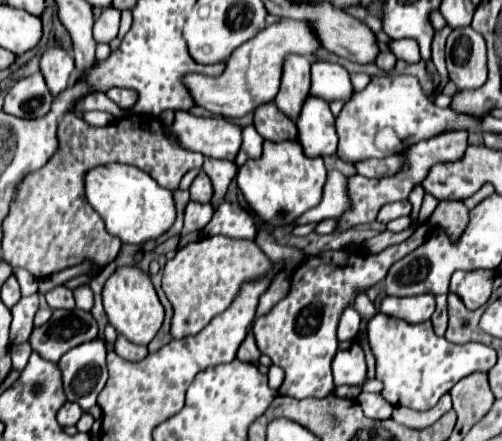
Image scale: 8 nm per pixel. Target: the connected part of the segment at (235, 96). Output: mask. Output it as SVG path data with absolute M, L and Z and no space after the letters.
M281 20L279 24L261 30L261 34L239 46L229 56L229 62L221 76L213 78L205 74L185 74L181 82L189 90L189 96L195 106L201 106L211 114L223 118L241 118L253 112L259 104L271 102L275 98L277 86L281 84L281 60L285 58L285 54L311 56L317 48L321 48L321 44L315 38L313 30L309 32L307 22Z

